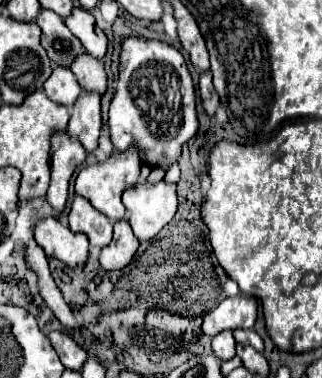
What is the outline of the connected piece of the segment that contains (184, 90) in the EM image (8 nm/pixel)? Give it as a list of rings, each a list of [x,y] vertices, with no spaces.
[[[125,38],[121,44],[121,64],[117,90],[109,106],[109,132],[115,150],[139,146],[143,162],[151,168],[169,170],[181,158],[181,148],[197,132],[195,86],[185,66],[185,58],[173,46],[157,40]]]

